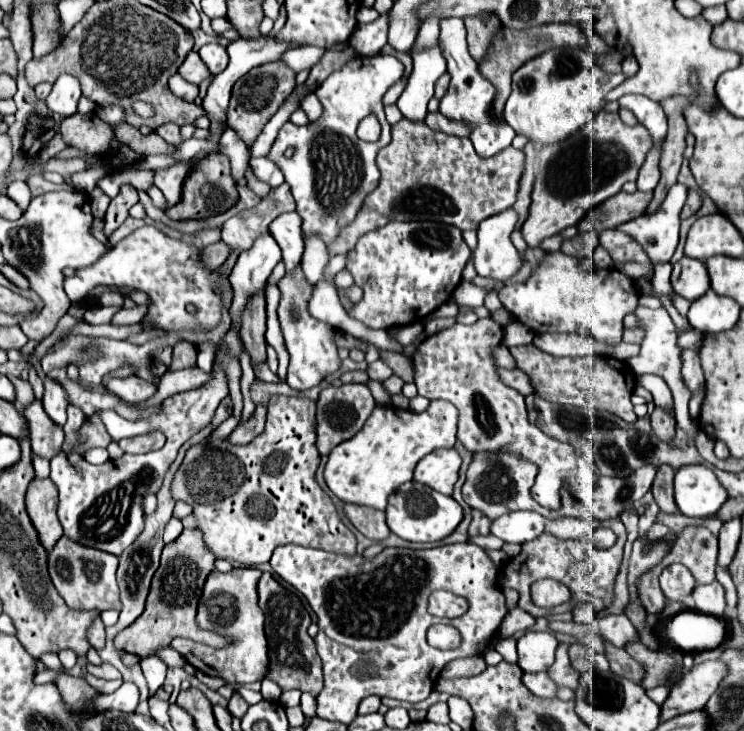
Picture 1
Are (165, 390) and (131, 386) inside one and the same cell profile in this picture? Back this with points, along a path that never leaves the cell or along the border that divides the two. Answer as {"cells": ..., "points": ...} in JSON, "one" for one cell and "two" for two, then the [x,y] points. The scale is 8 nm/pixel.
{"cells":"two","points":[[138,406],[139,404],[145,403],[147,400],[150,400],[151,398],[153,398],[153,396],[155,396],[158,390],[158,385]]}

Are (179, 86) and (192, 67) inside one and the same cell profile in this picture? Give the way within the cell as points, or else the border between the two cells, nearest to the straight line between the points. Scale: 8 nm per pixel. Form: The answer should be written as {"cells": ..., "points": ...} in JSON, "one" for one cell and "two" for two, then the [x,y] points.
{"cells":"two","points":[[178,73],[181,76],[183,76],[185,80],[188,80],[189,82],[198,85]]}

